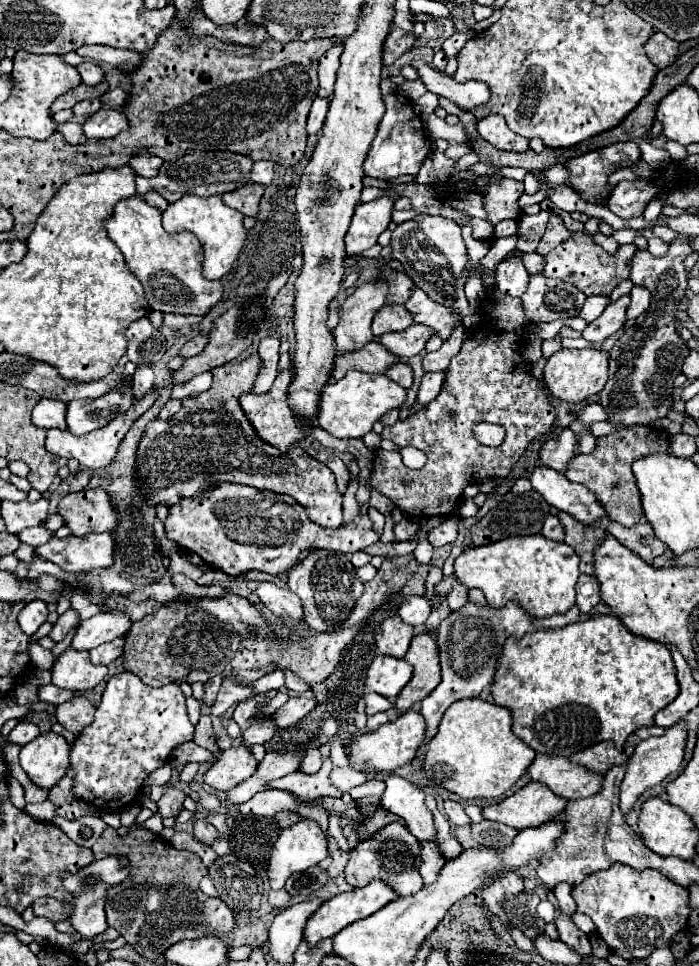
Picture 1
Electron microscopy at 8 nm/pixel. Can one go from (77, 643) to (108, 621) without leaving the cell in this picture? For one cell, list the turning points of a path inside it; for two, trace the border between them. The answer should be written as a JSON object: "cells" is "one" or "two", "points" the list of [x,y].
{"cells":"one","points":[[84,640]]}

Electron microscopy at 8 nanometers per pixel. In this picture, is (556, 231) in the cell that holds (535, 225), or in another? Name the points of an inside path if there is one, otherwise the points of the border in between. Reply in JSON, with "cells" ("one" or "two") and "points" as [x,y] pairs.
{"cells":"two","points":[[535,251],[537,249],[537,246],[539,245],[539,242],[541,241],[541,238],[543,237],[543,234],[545,233],[550,218],[550,214]]}

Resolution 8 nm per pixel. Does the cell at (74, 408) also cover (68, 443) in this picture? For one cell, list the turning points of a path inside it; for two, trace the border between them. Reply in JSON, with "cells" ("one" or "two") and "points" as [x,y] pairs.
{"cells":"two","points":[[67,429],[71,434],[76,434],[77,436],[89,434],[93,430],[107,426],[111,420],[119,417],[119,414],[126,412],[135,400]]}

